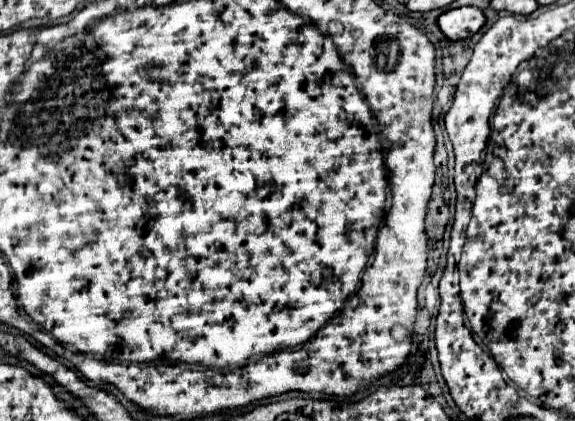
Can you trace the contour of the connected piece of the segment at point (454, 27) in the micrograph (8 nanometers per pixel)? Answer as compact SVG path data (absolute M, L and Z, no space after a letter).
M458 7L458 9L444 11L438 17L438 27L450 41L462 41L472 37L484 25L484 21L486 19L480 9Z

